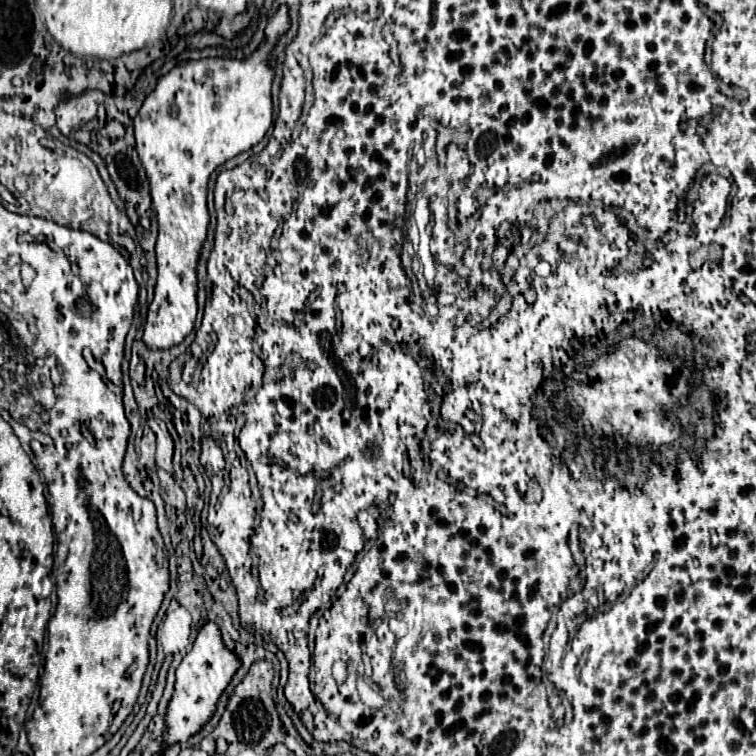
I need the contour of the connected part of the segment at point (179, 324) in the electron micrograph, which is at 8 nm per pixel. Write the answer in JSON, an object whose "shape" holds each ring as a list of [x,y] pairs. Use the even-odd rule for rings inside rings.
{"shape":[[[281,6],[275,16],[267,22],[265,44],[245,60],[223,60],[223,58],[205,58],[191,60],[181,66],[175,66],[169,74],[157,80],[157,88],[145,98],[139,114],[135,116],[135,140],[137,154],[147,172],[151,184],[153,210],[157,212],[159,238],[157,238],[157,266],[159,276],[155,284],[155,298],[149,304],[149,314],[145,322],[143,342],[153,350],[165,350],[177,346],[193,332],[197,316],[197,262],[201,248],[209,232],[209,210],[207,210],[207,184],[209,176],[217,166],[235,158],[237,154],[253,148],[263,140],[269,126],[273,124],[273,102],[271,102],[271,80],[273,70],[267,64],[267,54],[271,52],[277,36],[289,28],[287,6]]]}

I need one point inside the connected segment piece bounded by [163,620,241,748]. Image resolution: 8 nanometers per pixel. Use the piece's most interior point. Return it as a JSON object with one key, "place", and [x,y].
{"place":[205,672]}

